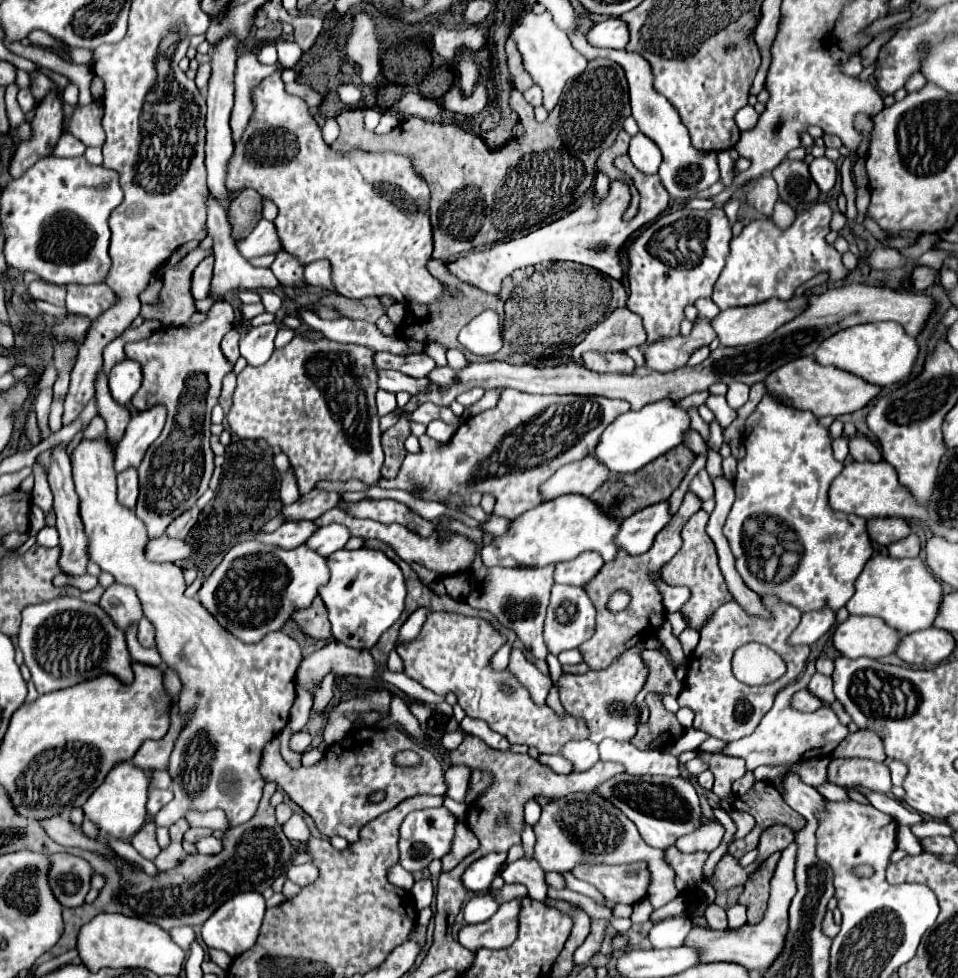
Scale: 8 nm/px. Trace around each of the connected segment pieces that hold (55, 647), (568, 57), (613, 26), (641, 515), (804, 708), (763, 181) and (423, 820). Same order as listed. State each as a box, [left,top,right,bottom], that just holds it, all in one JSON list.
[[19,598,133,694],[511,11,587,112],[587,18,629,48],[615,502,673,554],[793,688,823,712],[747,174,779,216],[399,806,455,872]]

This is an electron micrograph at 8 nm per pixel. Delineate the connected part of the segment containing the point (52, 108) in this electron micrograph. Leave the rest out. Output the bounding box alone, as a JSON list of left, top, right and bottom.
[9,94,63,178]

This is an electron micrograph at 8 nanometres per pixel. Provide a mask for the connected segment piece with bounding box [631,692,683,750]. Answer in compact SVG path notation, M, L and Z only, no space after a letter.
M650 692L645 698L645 703L651 708L649 722L637 726L637 734L631 738L631 742L641 750L665 748L667 744L675 742L679 734L683 734L683 728L679 726L675 714L667 712L661 706L661 700L657 698L656 692Z

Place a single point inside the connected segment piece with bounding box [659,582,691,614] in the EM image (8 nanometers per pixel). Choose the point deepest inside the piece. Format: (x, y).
(675, 596)

